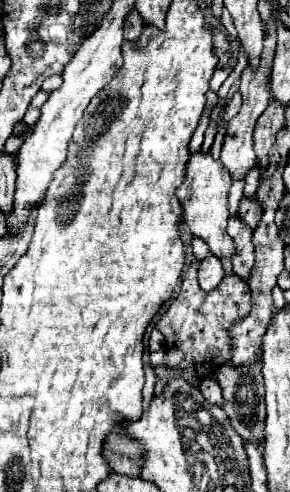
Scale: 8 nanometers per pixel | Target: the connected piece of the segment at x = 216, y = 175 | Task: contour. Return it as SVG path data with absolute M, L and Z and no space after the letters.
M196 151L196 153L192 153L192 157L188 161L186 179L176 191L176 195L178 195L180 203L182 203L183 222L190 227L190 231L198 239L208 243L212 255L216 255L220 259L222 257L232 259L232 255L234 255L234 241L230 239L230 235L226 231L229 215L228 193L230 193L230 185L232 185L232 177L222 167L222 163L212 159L210 153Z

